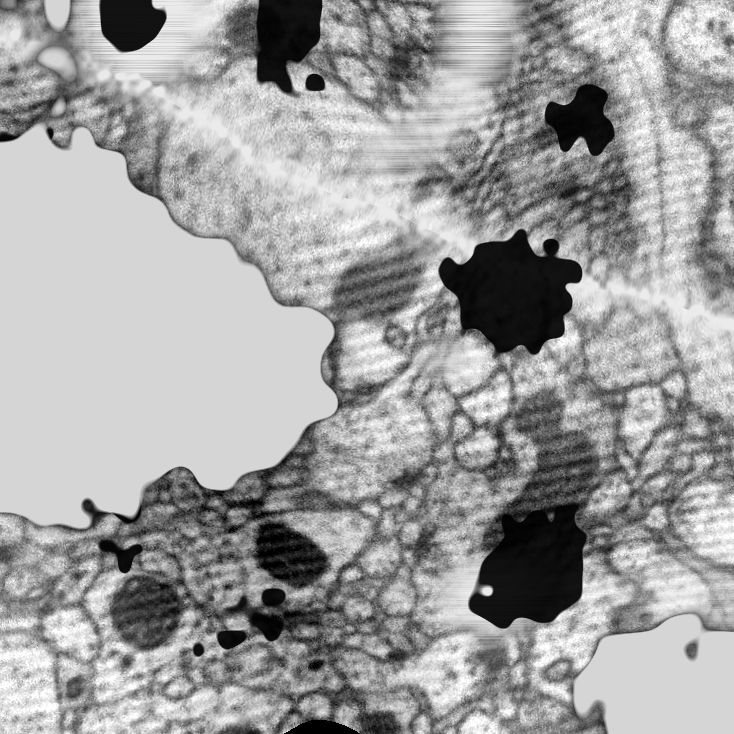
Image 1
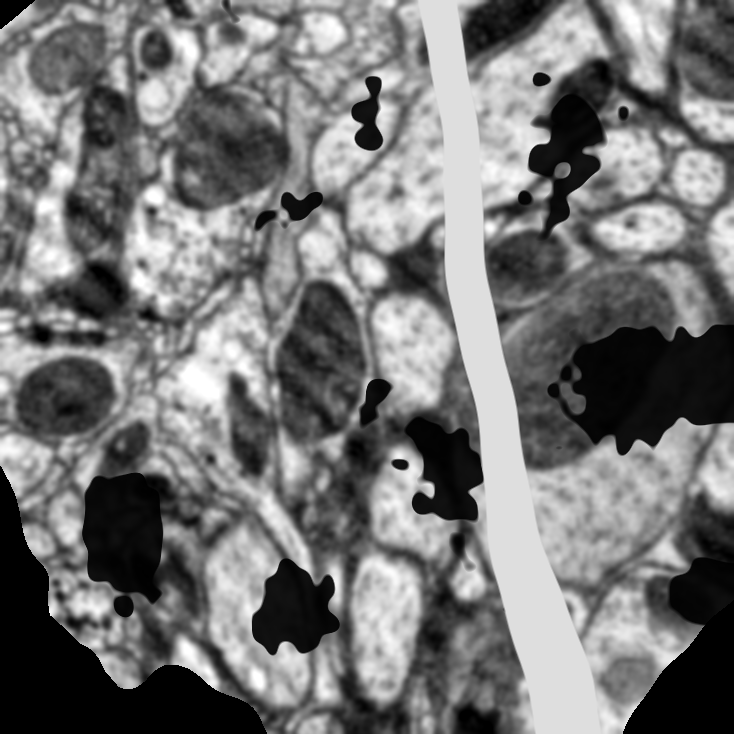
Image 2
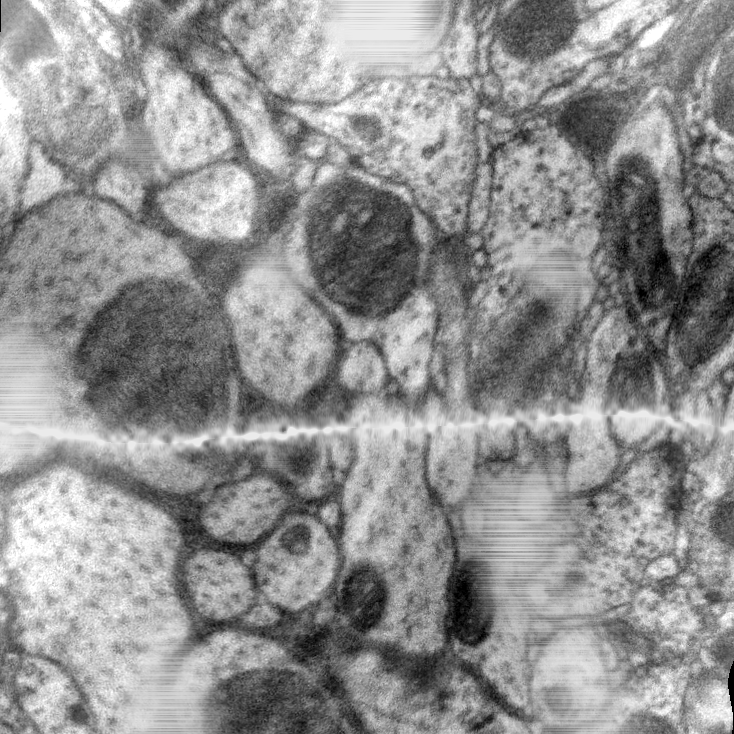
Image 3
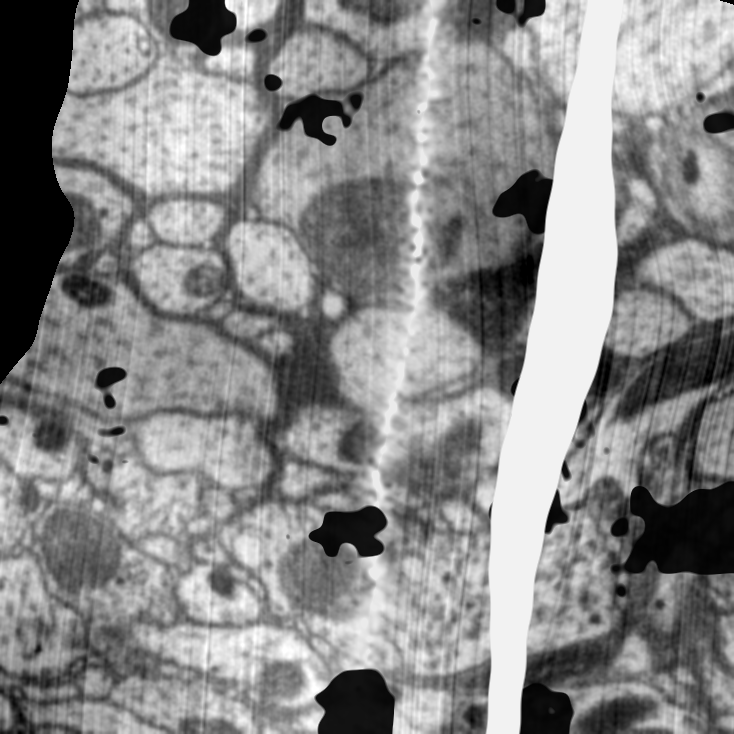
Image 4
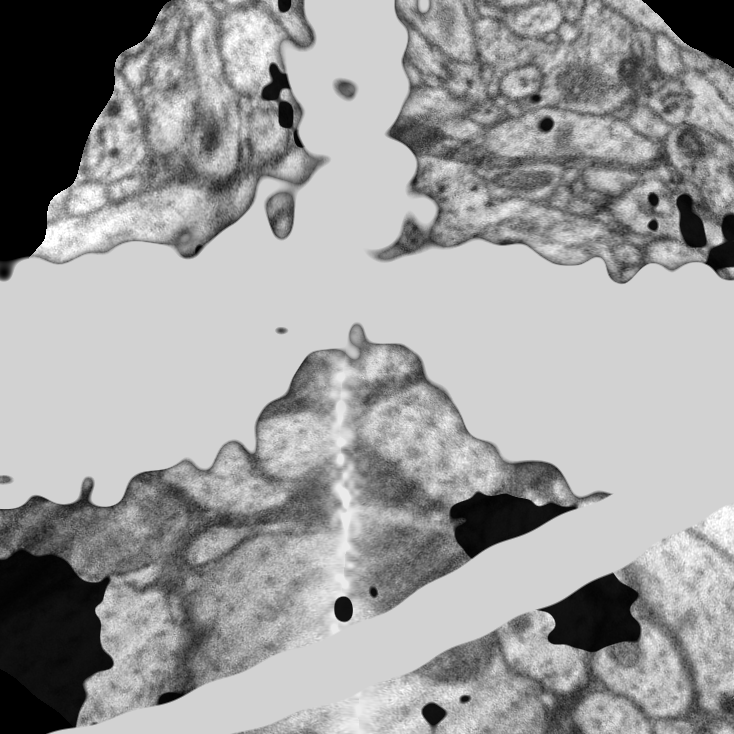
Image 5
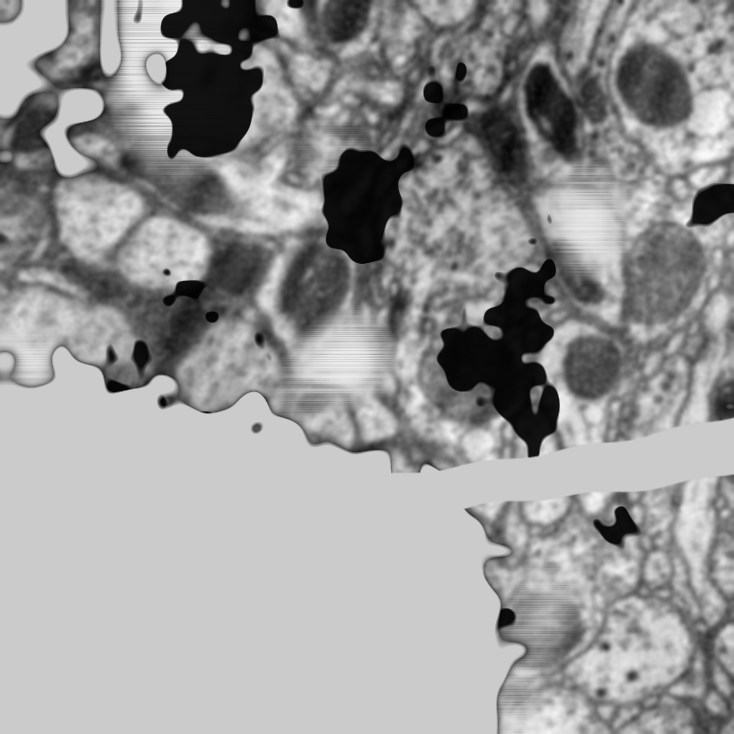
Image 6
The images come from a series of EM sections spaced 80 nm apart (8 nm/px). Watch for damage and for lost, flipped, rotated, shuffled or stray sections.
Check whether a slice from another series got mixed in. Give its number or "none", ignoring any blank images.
1

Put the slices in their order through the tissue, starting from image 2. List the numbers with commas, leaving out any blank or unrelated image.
2, 3, 6, 4, 5

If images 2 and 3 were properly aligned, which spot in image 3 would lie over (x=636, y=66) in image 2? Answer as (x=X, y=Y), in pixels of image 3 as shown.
(x=342, y=641)

